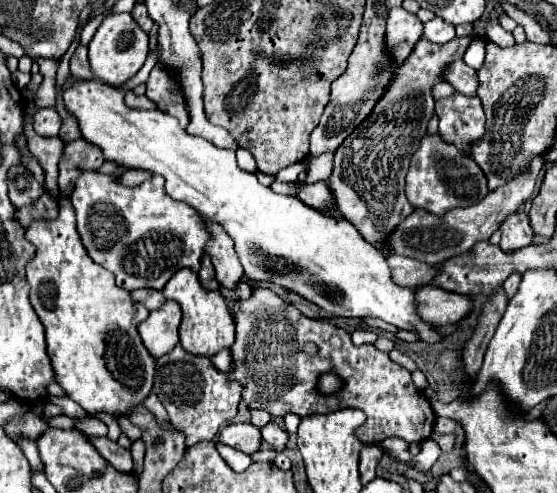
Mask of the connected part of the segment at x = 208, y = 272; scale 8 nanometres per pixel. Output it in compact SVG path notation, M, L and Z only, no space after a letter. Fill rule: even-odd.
M208 255L202 257L202 269L200 269L200 283L206 287L206 289L220 289L220 283L216 281L214 277L214 265L210 261Z

